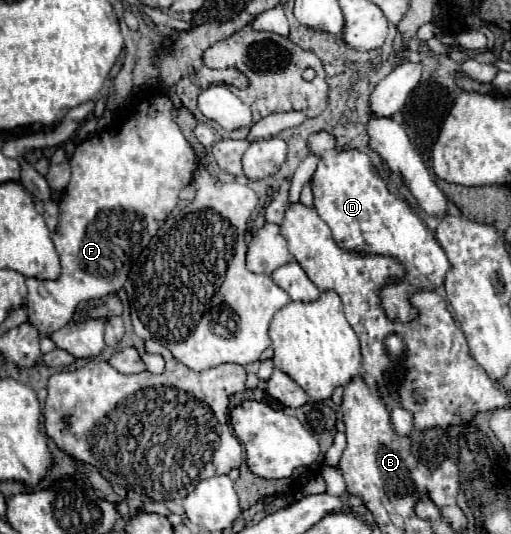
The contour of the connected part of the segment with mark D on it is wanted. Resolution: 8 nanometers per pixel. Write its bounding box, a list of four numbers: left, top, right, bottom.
[309,131,451,323]

